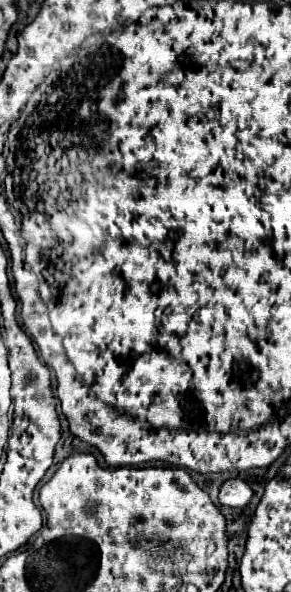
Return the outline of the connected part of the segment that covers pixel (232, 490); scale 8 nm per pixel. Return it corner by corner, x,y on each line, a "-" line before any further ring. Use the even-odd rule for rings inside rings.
228,479
222,487
220,487
220,503
224,507
246,507
248,501
252,499
252,489
248,487
248,483
244,483
242,479

